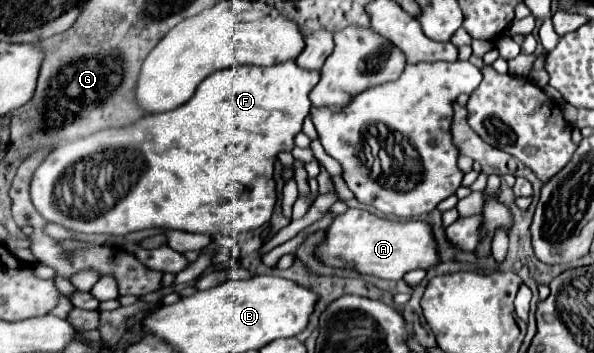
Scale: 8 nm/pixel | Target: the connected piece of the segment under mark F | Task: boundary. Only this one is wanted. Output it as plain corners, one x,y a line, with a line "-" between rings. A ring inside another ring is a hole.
295,60
271,66
271,68
257,68
257,66
233,66
227,70
219,70
211,76
207,76
199,88
195,90
193,98
185,102
183,106
163,112
163,114
151,114
145,116
129,126
123,128
107,128
91,134
89,138
79,138
67,144
57,146
47,154
47,158
39,164
39,168
33,172
31,178
31,202
37,208
37,212
53,224
59,224
71,232
79,234
111,234
111,236
123,236
129,232
145,230
145,228
171,228
171,230
183,230
183,232
199,232
199,234
241,234
261,228
269,218
273,216
275,204
277,204
277,192
275,192
275,162
277,154
291,152
295,148
295,136
301,130
303,118
311,110
309,92
319,82
319,72
307,72
295,64

